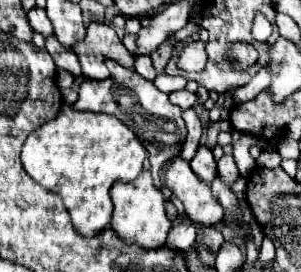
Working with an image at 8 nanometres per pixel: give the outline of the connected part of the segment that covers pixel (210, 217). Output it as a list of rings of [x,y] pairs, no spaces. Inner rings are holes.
[[[175,158],[165,174],[165,182],[169,190],[181,198],[191,222],[211,226],[223,220],[223,208],[213,198],[211,186],[193,174],[187,160]]]

